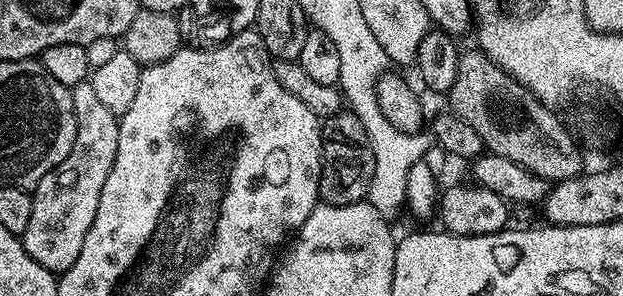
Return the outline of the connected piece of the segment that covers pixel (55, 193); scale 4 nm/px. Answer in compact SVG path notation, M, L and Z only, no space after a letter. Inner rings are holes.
M87 80L73 87L74 111L78 127L76 140L72 144L72 152L44 180L40 180L32 190L32 220L28 220L28 228L22 235L22 247L44 268L48 268L55 276L61 276L71 270L80 256L80 248L84 248L84 240L92 228L92 220L96 220L96 208L100 208L100 192L104 192L104 180L108 180L108 172L112 172L112 164L118 151L119 115L113 114L107 105L96 96L93 81Z

